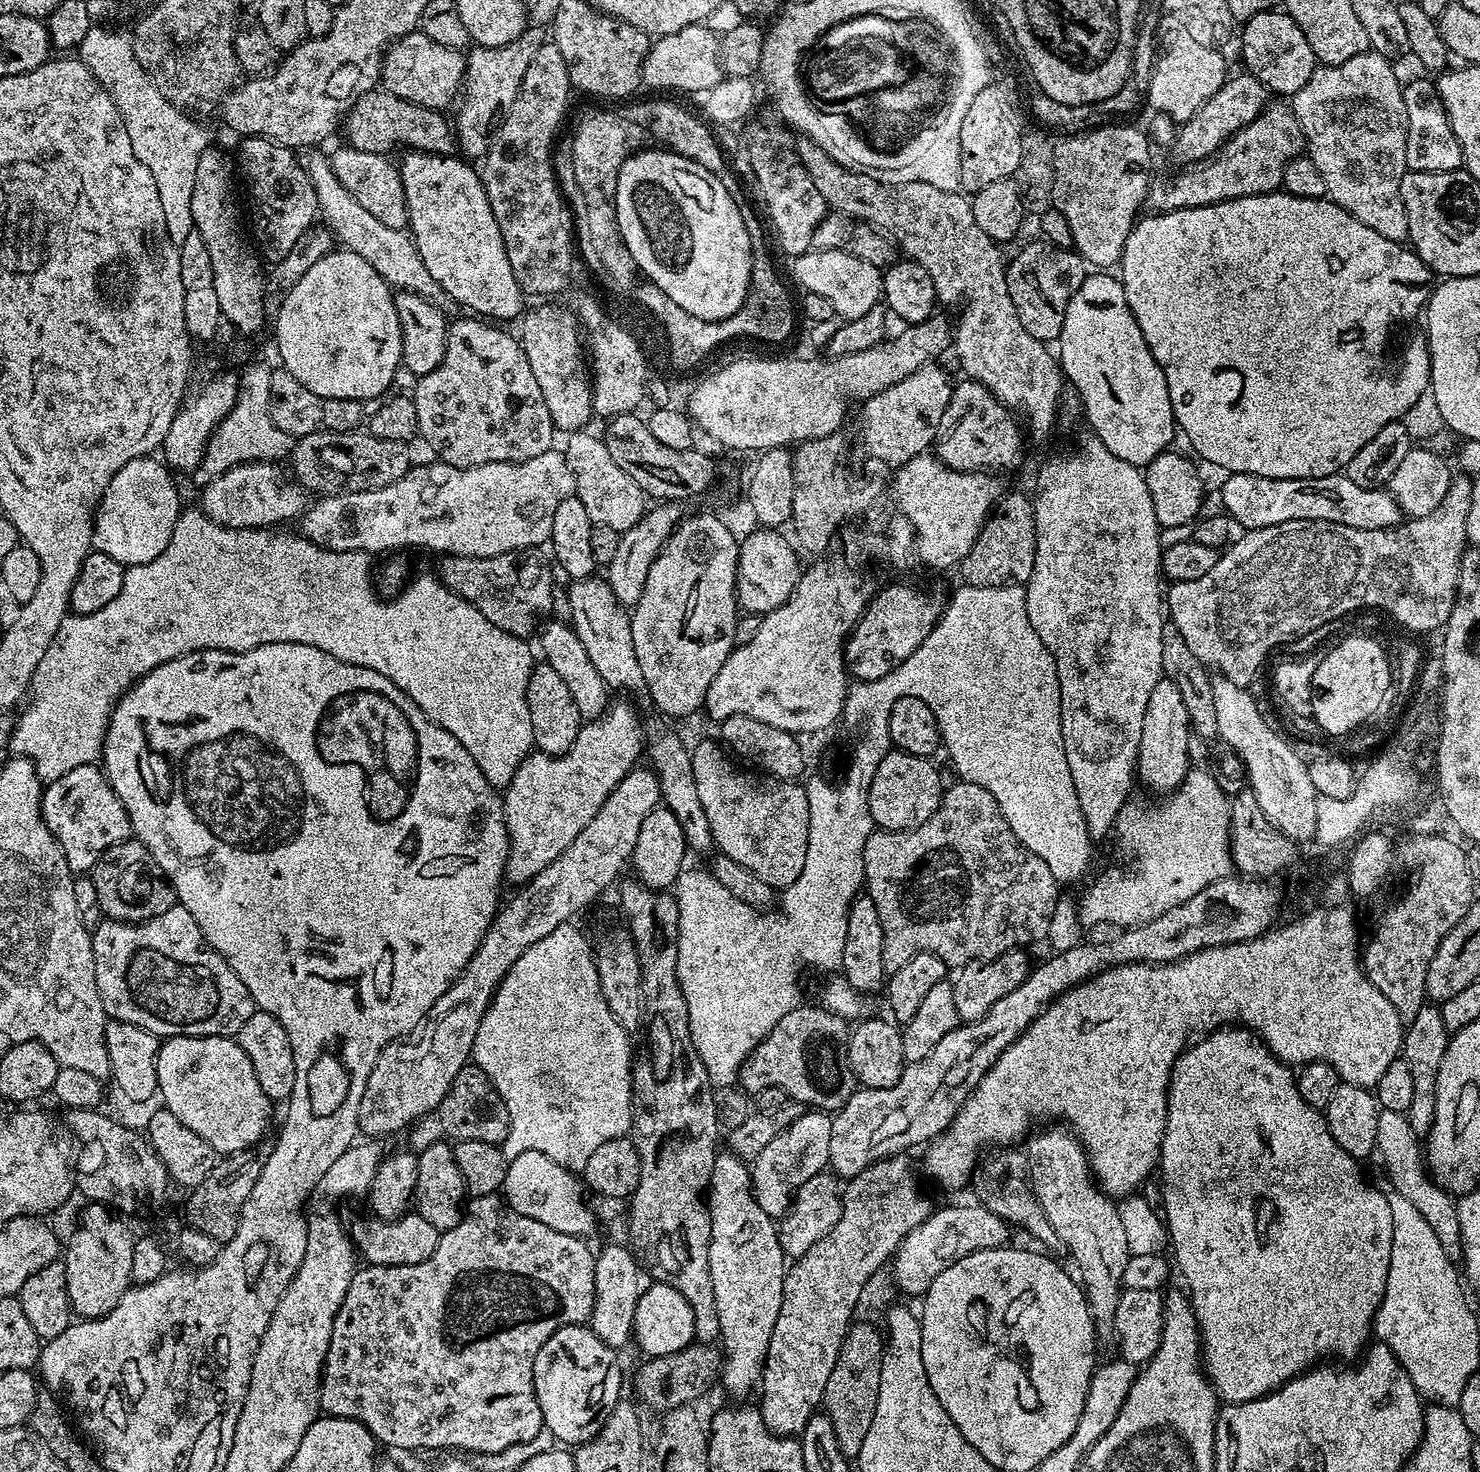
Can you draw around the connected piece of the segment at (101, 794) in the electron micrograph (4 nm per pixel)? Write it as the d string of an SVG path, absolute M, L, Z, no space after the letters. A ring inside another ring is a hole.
M83 764L44 788L41 804L44 821L66 854L73 873L88 874L96 867L98 858L110 846L133 839L132 823L126 806L110 786L108 777L96 764Z

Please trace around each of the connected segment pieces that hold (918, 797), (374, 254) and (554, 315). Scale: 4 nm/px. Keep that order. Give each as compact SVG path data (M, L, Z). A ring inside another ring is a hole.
M889 750L882 758L874 778L870 782L870 814L873 825L885 832L905 832L922 826L938 810L944 797L946 784L940 781L940 772L927 756L915 756L909 752Z
M327 155L316 156L312 161L307 161L308 177L314 182L314 192L318 198L319 219L325 228L332 231L335 239L340 240L347 251L358 254L362 258L366 258L366 262L370 262L370 266L374 266L374 270L378 270L378 274L393 289L401 292L413 292L425 298L436 298L441 295L440 287L434 282L434 278L430 278L430 270L426 270L426 266L422 262L422 258L416 249L416 242L411 235L403 228L391 228L385 226L383 222L378 222L378 218L374 218L374 214L369 214L367 210L358 202L358 198L354 198L350 194L350 190L346 190L346 186L342 186L342 182L338 182L338 174L334 174L332 169L332 161Z
M556 302L543 303L546 305L532 311L529 309L521 319L522 330L518 336L534 378L541 387L542 398L550 409L553 427L559 433L571 434L585 429L590 418L593 419L591 379L585 355L582 356L584 346L577 313L552 303Z

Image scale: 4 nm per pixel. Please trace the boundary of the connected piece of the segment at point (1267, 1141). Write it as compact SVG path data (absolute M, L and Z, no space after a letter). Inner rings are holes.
M1225 1026L1207 1033L1185 1048L1176 1060L1172 1078L1168 1081L1168 1117L1158 1161L1159 1171L1164 1171L1162 1215L1168 1226L1170 1252L1176 1255L1176 1264L1184 1275L1183 1287L1191 1299L1196 1325L1200 1328L1202 1367L1224 1404L1241 1404L1267 1396L1289 1380L1309 1371L1320 1362L1315 1360L1331 1352L1336 1356L1359 1357L1369 1343L1373 1320L1386 1290L1393 1233L1390 1204L1373 1181L1360 1173L1361 1165L1357 1160L1346 1154L1338 1142L1334 1142L1334 1134L1330 1134L1323 1111L1310 1106L1310 1102L1298 1094L1296 1078L1297 1073L1279 1060L1255 1032L1243 1026Z

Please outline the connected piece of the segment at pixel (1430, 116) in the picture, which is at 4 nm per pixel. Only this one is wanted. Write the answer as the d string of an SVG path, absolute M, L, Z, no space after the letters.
M1412 80L1403 85L1406 102L1406 169L1409 172L1442 174L1459 172L1464 168L1462 146L1450 126L1446 106L1435 83L1428 80Z

